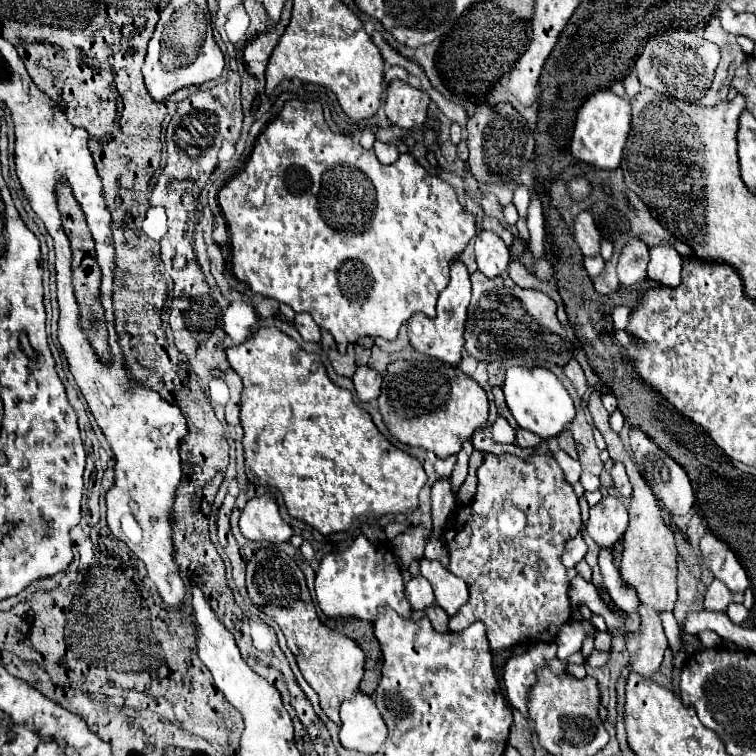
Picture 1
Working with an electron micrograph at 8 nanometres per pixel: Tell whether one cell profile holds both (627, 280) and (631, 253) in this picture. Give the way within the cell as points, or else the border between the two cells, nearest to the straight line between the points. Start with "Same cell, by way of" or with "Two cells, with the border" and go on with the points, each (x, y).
Same cell, by way of (626, 267)

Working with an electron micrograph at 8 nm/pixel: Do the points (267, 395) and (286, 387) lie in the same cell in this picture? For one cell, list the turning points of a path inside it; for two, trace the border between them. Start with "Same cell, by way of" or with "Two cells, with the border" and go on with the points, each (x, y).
Same cell, by way of (273, 397)

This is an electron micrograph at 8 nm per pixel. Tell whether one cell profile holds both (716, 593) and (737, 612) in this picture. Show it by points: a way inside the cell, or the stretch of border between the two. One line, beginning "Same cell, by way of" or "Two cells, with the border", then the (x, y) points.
Two cells, with the border (725, 613), (730, 602), (743, 604)

